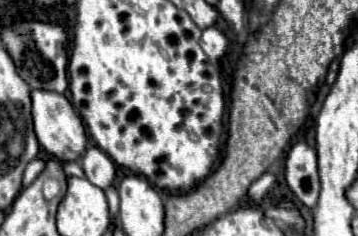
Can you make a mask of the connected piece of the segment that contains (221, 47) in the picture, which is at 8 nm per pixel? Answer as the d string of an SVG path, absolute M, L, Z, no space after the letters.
M207 27L207 29L203 29L203 35L201 35L201 47L213 63L219 63L219 59L229 49L229 41L221 29Z

